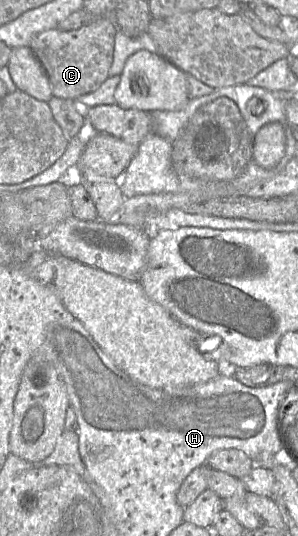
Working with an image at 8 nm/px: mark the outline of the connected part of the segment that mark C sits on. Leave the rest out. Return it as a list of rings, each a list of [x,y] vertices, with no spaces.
[[[107,17],[77,30],[46,30],[32,39],[29,47],[44,67],[54,96],[75,100],[79,96],[96,91],[102,85],[110,76],[117,30],[116,23]]]

